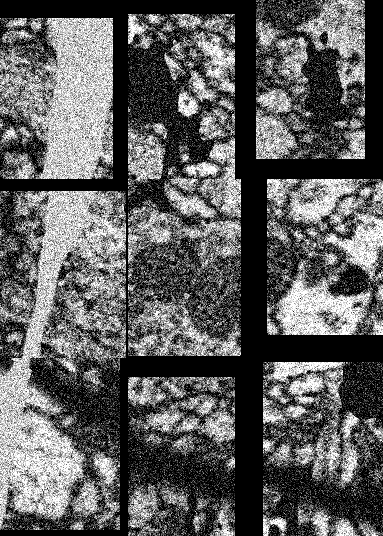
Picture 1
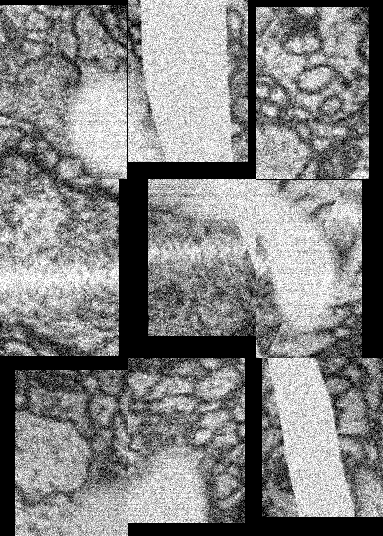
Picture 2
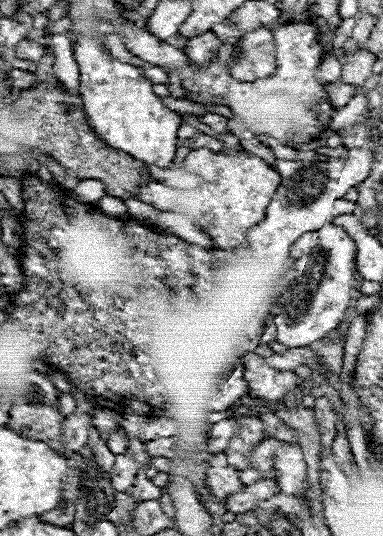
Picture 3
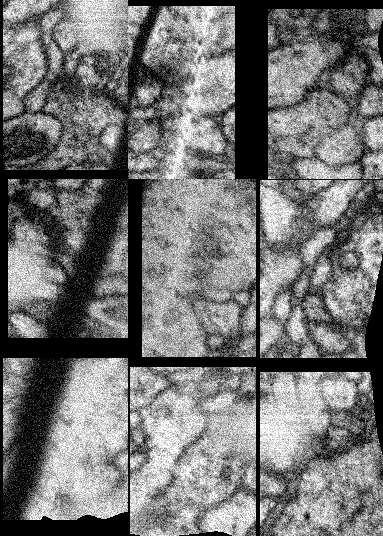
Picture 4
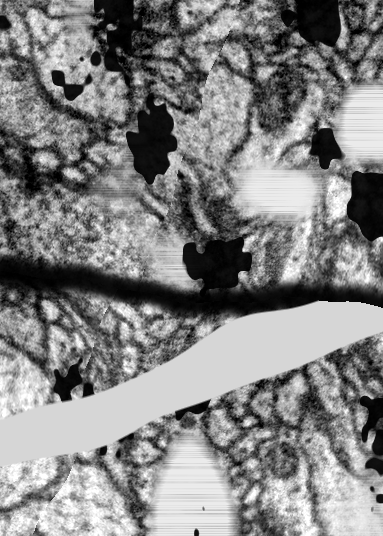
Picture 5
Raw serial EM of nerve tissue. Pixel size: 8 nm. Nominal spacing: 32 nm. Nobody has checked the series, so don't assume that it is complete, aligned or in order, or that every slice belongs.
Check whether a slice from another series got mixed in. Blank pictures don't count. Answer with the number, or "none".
4

